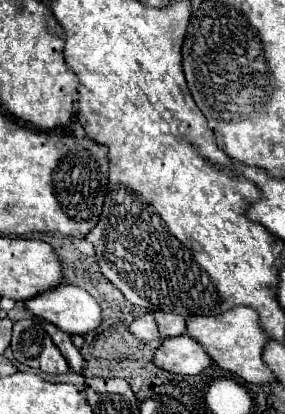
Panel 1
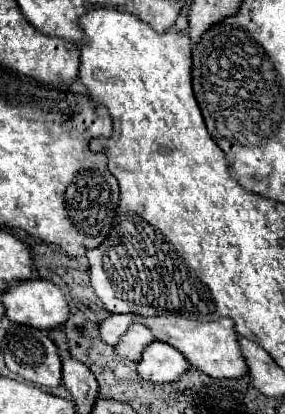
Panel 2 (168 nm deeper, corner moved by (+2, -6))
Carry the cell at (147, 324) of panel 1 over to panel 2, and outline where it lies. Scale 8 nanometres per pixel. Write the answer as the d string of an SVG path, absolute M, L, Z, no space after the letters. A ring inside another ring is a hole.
M112 314L100 324L100 336L104 342L116 346L120 344L120 338L126 334L128 326L134 322L132 314Z

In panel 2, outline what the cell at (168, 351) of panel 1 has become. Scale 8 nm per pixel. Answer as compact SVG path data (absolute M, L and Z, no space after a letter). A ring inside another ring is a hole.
M152 342L138 362L140 376L152 382L174 382L184 376L188 368L190 364L184 354L164 342Z

